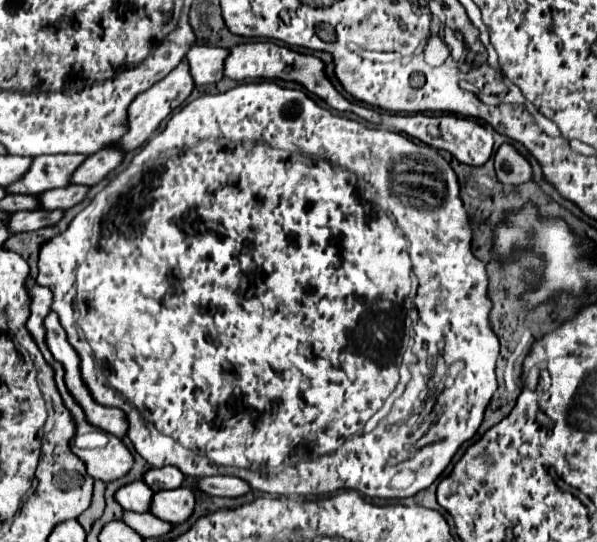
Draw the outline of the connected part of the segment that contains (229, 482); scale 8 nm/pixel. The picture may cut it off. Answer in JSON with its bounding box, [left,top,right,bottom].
[196,475,250,497]

